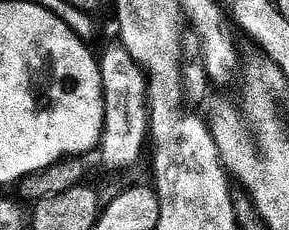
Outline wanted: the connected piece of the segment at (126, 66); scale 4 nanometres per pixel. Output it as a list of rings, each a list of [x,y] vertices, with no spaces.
[[[118,42],[101,53],[103,74],[104,130],[99,155],[108,168],[128,168],[140,158],[150,134],[150,116],[147,111],[148,83],[145,71],[136,59]]]

